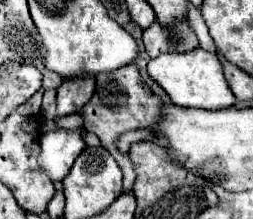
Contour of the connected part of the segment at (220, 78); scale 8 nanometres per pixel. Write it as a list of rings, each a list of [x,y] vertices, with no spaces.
[[[202,48],[182,52],[182,54],[180,52],[160,54],[158,58],[152,58],[148,62],[148,74],[154,82],[158,82],[164,88],[164,92],[170,96],[170,102],[180,108],[220,110],[220,108],[230,108],[236,102],[230,86],[224,80],[222,64],[214,54]]]

